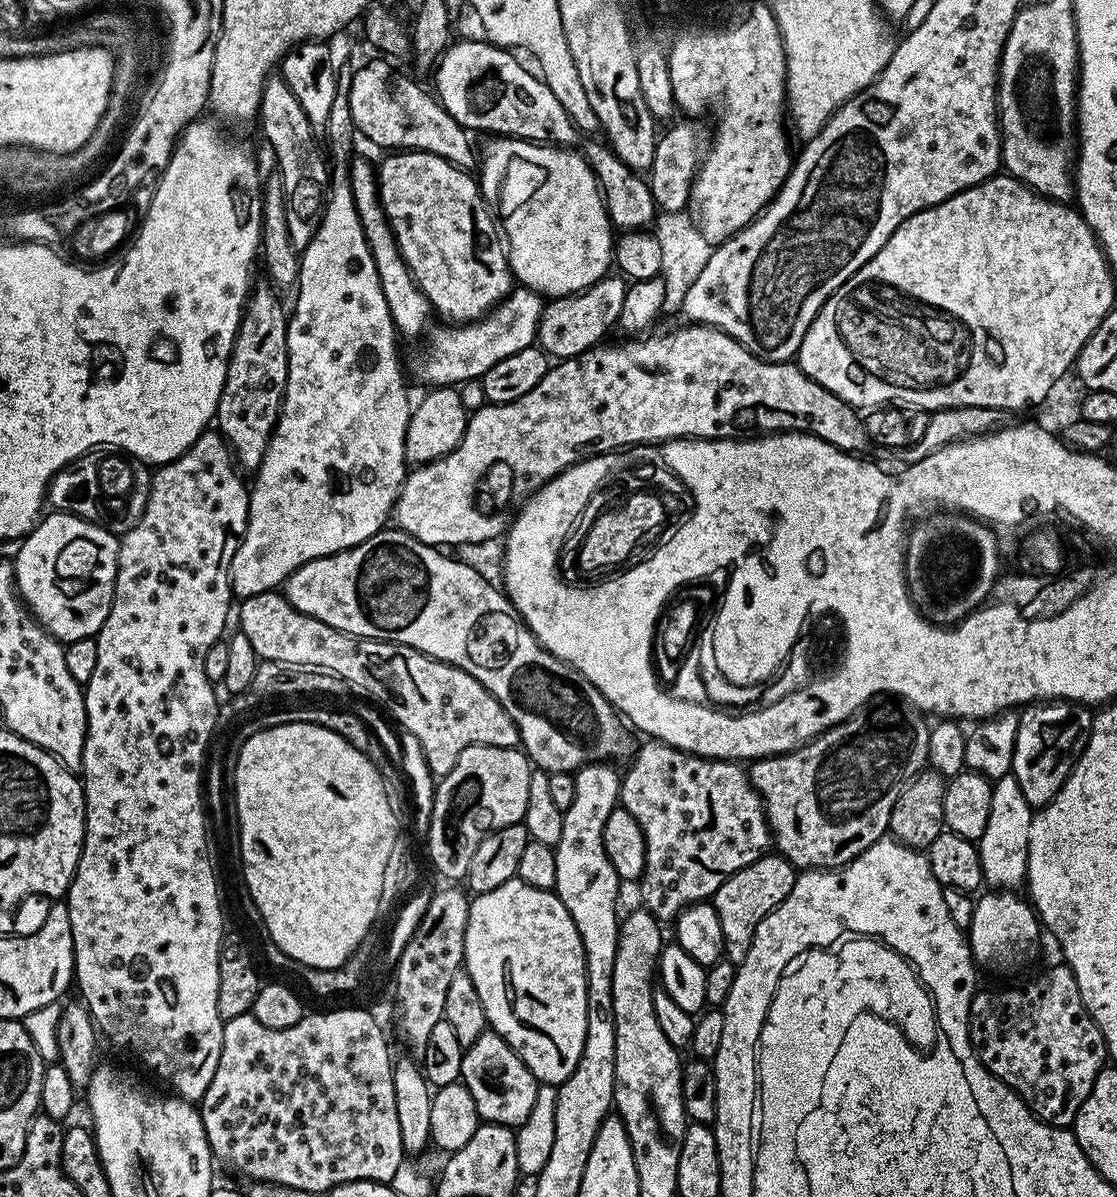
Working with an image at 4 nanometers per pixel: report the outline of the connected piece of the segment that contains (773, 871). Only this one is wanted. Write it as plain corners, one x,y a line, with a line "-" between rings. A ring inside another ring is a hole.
765,854
750,866
734,873
719,887
712,899
722,927
724,956
731,964
739,966
746,954
750,954
754,930
758,922
789,896
797,878
797,871
791,863
779,854

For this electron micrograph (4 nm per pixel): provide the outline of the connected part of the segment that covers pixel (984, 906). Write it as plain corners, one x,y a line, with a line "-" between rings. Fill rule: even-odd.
988,890
981,900
974,903
974,918
967,928
966,935
972,950
972,959
981,969
989,968
992,972
1012,972
1032,952
1036,939
1042,933
1042,924
1034,911
1033,905
1027,899
1019,900
1012,890

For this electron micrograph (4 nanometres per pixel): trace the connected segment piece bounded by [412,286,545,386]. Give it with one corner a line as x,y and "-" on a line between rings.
523,286
513,287
507,300
496,305
483,320
475,321
471,326
444,326
448,328
433,327
432,348
428,348
412,364
412,372
421,380
424,386
459,386
469,380
480,380
502,358
510,358
510,354
518,354
518,350
526,350
537,343
536,331
540,325
540,315
544,309
545,301
540,293

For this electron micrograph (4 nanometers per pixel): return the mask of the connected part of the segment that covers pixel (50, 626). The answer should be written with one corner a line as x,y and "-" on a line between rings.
59,510
49,513
44,521
41,519
32,531
23,537
24,545
16,552
16,590
28,611
36,617
36,623
48,631
55,640
70,645
78,639
95,637
110,614
120,541
101,525
92,524
81,516
72,516
69,512

